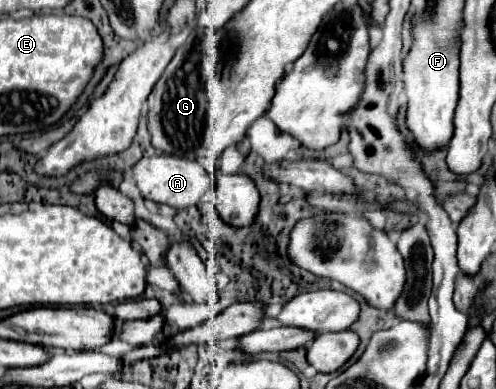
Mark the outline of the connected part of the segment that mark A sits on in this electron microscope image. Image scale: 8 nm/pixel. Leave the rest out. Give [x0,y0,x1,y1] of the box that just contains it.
[127,154,213,210]

